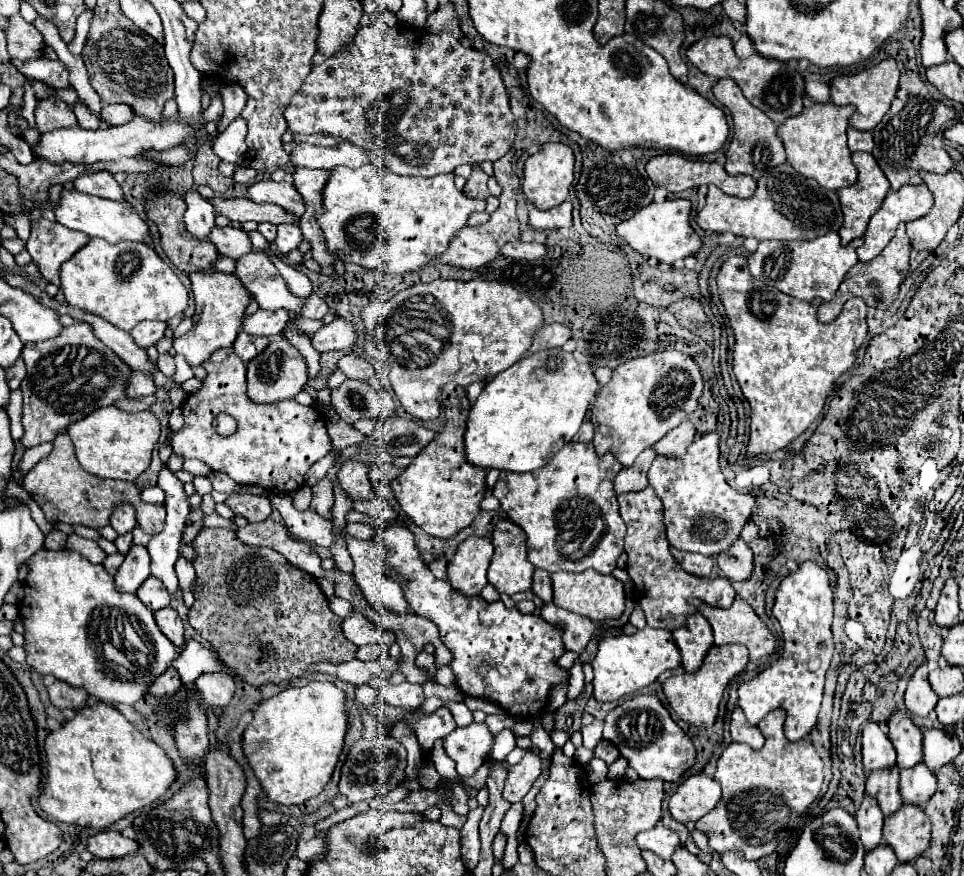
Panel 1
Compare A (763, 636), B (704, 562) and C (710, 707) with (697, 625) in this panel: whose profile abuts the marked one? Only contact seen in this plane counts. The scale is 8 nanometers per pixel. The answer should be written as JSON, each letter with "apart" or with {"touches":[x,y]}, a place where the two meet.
{"A":{"touches":[709,623]},"B":"apart","C":{"touches":[703,662]}}

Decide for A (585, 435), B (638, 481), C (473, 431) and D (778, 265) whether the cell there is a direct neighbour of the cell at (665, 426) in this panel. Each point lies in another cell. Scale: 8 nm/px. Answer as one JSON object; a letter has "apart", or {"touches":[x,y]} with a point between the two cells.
{"A":{"touches":[594,429]},"B":{"touches":[637,457]},"C":{"touches":[594,397]},"D":"apart"}

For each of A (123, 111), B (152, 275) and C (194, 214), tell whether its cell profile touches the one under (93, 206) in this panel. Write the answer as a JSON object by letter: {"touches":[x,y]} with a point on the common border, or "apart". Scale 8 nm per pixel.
{"A":"apart","B":{"touches":[119,242]},"C":"apart"}

